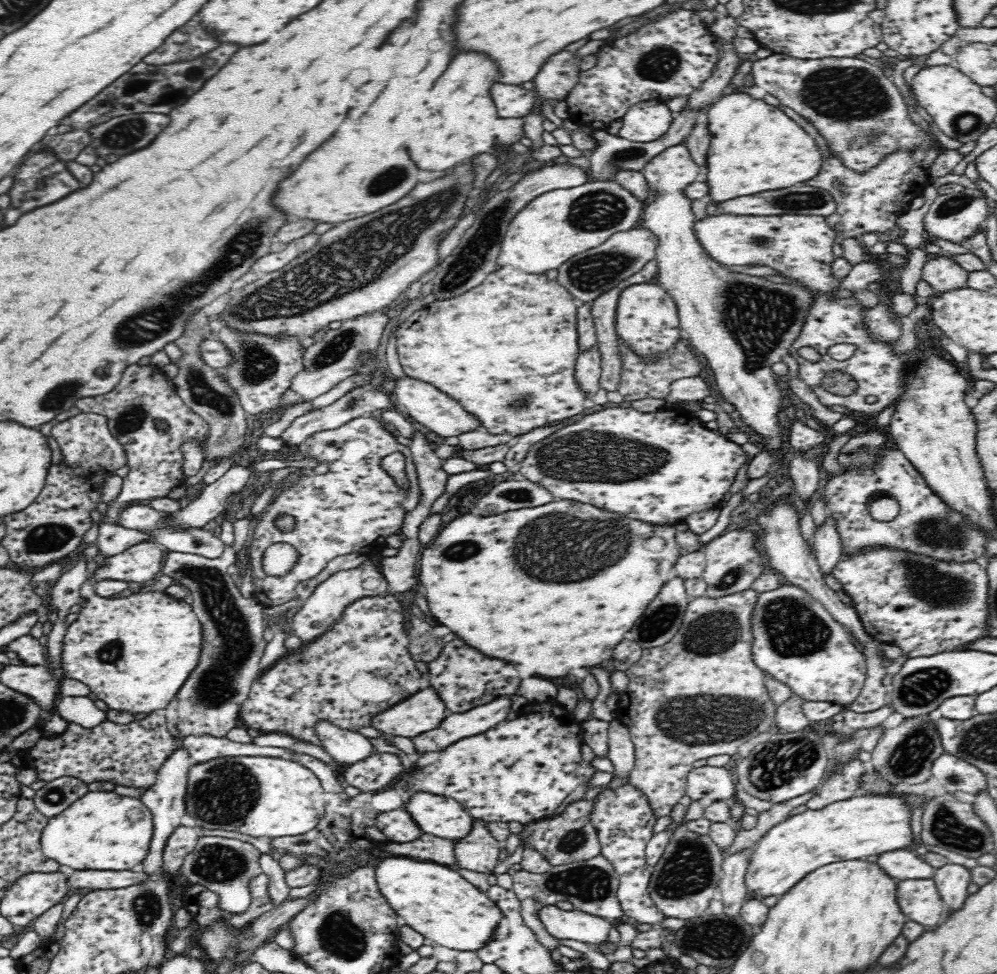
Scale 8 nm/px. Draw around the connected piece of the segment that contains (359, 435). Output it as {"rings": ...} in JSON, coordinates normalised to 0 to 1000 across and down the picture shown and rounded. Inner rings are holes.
{"rings":[[[366,426],[366,427],[359,427],[359,429],[355,429],[355,431],[351,431],[351,433],[347,433],[347,435],[343,435],[343,437],[339,437],[339,439],[335,439],[335,441],[321,441],[321,444],[315,444],[313,448],[309,448],[303,456],[297,456],[297,458],[283,458],[283,461],[275,464],[275,465],[269,465],[268,470],[274,469],[279,472],[283,473],[302,473],[304,471],[316,471],[320,478],[321,483],[308,483],[305,480],[305,483],[296,485],[295,488],[298,489],[295,493],[283,493],[279,499],[275,499],[275,506],[273,507],[273,511],[271,512],[269,520],[265,522],[265,524],[259,529],[255,530],[254,534],[256,535],[256,540],[254,543],[254,549],[253,549],[253,556],[250,561],[250,579],[252,580],[252,598],[255,601],[255,608],[254,613],[256,617],[258,617],[261,621],[263,621],[265,624],[267,623],[276,623],[276,622],[282,622],[287,620],[288,618],[293,617],[297,613],[297,602],[305,597],[310,595],[310,593],[315,593],[317,589],[321,588],[322,585],[325,585],[327,583],[327,580],[329,580],[329,577],[333,575],[333,573],[337,573],[339,571],[343,571],[346,569],[353,569],[353,568],[359,568],[362,570],[371,570],[371,569],[378,569],[379,567],[383,567],[384,564],[388,561],[387,559],[387,552],[389,550],[393,550],[393,548],[398,548],[401,546],[401,542],[403,542],[403,538],[405,535],[405,532],[407,532],[407,528],[410,526],[413,526],[421,515],[423,504],[420,498],[419,493],[419,486],[417,484],[416,473],[414,470],[413,463],[411,462],[411,459],[408,454],[404,453],[402,450],[399,450],[394,445],[389,443],[381,435],[381,431],[375,426]],[[395,465],[401,465],[406,468],[407,472],[407,486],[409,486],[409,491],[411,492],[412,500],[408,503],[401,503],[397,499],[397,496],[393,494],[393,490],[389,488],[383,480],[383,470],[387,470],[390,466]],[[283,526],[286,526],[287,528],[290,528],[291,530],[295,530],[297,532],[297,542],[293,544],[293,546],[283,546],[277,539],[275,539],[275,532],[279,530],[279,528],[283,528]],[[275,556],[288,556],[289,559],[294,559],[297,562],[297,565],[301,568],[300,576],[298,577],[298,581],[295,582],[289,589],[286,589],[285,591],[269,591],[265,586],[263,585],[262,577],[263,577],[263,569],[265,569],[266,563],[269,563],[271,559],[275,559]]]}

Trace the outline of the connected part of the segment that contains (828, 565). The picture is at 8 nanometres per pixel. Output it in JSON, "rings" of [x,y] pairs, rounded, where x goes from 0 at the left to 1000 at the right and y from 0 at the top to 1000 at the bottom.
{"rings":[[[836,528],[828,530],[826,536],[816,544],[814,562],[824,590],[835,590],[838,581],[849,571],[846,569],[845,551],[840,543]]]}

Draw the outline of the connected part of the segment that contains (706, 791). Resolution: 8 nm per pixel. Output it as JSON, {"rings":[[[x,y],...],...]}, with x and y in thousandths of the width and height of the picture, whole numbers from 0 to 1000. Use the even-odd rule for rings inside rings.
{"rings":[[[707,785],[689,795],[687,816],[704,824],[728,822],[742,815],[735,792],[729,787]]]}

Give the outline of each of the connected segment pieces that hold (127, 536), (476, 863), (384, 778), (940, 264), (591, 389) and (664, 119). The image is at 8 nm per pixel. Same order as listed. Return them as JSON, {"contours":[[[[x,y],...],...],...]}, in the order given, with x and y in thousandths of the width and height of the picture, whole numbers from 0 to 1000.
{"contours":[[[[98,524],[92,525],[90,530],[98,540],[99,548],[96,556],[98,569],[106,573],[120,569],[126,563],[130,563],[130,561],[134,561],[138,556],[153,554],[152,549],[146,546],[104,536],[103,529]]],[[[475,842],[475,850],[467,860],[457,863],[458,889],[475,895],[491,897],[499,889],[503,864],[497,863],[483,842]]],[[[376,771],[365,780],[345,786],[340,799],[362,812],[381,812],[406,792],[407,787],[397,775]]],[[[951,261],[951,263],[941,262],[940,264],[927,269],[924,285],[931,289],[931,292],[934,292],[938,299],[948,301],[952,298],[969,295],[972,279],[968,275],[965,275],[963,270],[958,268],[958,265],[956,265],[957,262],[962,261]]],[[[596,356],[586,363],[581,363],[578,372],[578,393],[581,398],[587,403],[587,407],[592,412],[592,408],[603,399],[603,367]]],[[[644,104],[638,105],[636,109],[632,109],[628,117],[623,121],[624,131],[619,140],[629,142],[633,148],[635,147],[651,147],[660,144],[666,140],[672,129],[674,129],[677,117],[674,115],[666,104]]]]}

